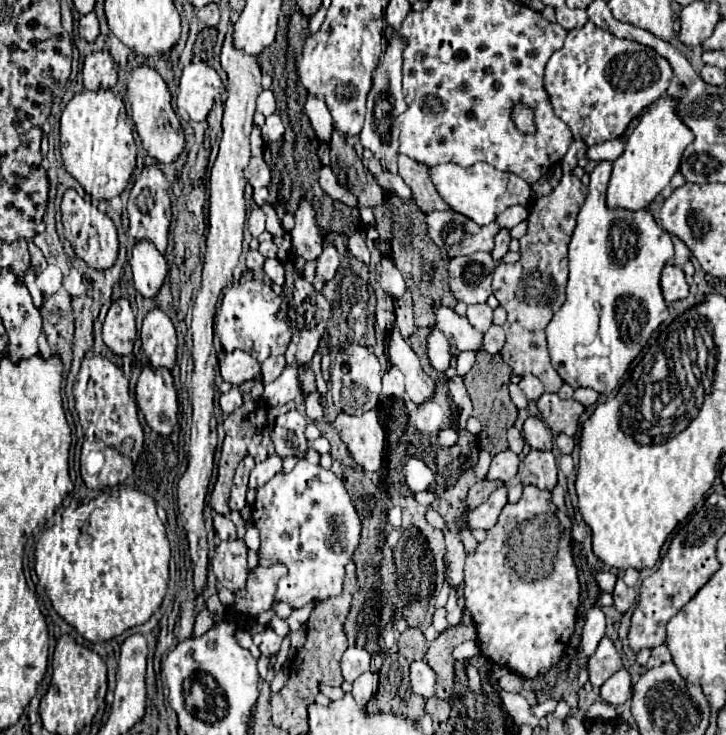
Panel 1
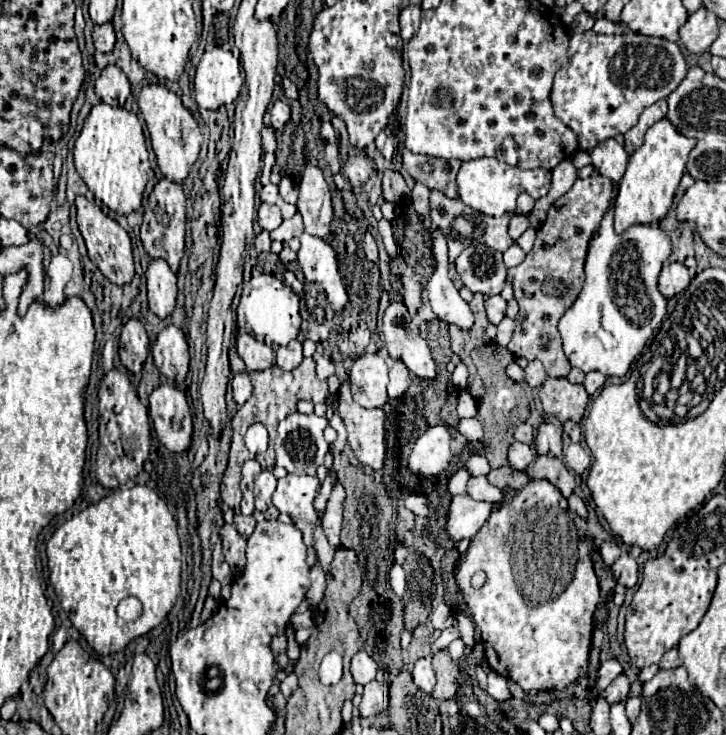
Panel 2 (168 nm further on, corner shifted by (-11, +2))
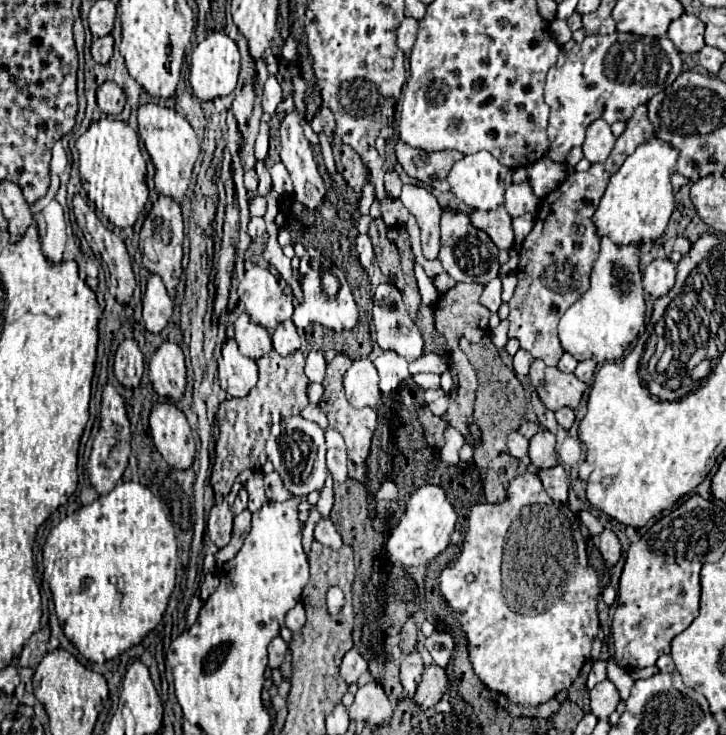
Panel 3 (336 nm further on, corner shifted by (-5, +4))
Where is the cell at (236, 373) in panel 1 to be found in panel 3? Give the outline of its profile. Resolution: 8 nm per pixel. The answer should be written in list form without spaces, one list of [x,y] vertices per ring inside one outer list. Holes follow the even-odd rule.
[[[242,313],[236,321],[234,321],[234,339],[240,347],[240,353],[250,357],[250,359],[260,359],[262,355],[272,351],[272,339],[268,335],[268,331],[260,325],[250,323],[248,315]]]

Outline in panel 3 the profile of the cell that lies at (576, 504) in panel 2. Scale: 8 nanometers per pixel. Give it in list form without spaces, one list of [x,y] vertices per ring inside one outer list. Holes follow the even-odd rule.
[[[580,511],[578,513],[578,517],[580,517],[580,521],[588,527],[588,531],[590,531],[590,535],[594,535],[594,537],[600,537],[600,533],[602,533],[602,523],[590,513],[590,511]]]

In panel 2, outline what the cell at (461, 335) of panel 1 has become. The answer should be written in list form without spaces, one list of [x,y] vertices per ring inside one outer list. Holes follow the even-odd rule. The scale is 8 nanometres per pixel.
[[[432,229],[432,255],[434,255],[434,273],[426,285],[432,311],[438,319],[446,323],[456,323],[462,329],[470,329],[474,315],[468,303],[460,297],[448,275],[448,245],[442,229]]]

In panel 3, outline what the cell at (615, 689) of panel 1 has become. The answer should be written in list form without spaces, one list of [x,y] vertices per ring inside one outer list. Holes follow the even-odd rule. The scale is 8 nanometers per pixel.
[[[602,681],[598,683],[592,691],[590,691],[590,707],[592,707],[592,713],[598,717],[598,719],[608,719],[608,715],[616,709],[616,705],[620,703],[620,697],[618,697],[618,689],[612,681]]]

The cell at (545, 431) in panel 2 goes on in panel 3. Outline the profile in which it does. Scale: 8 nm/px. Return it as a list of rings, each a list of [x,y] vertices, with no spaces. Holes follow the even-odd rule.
[[[540,429],[532,439],[530,439],[530,461],[532,467],[536,469],[546,469],[546,467],[554,467],[558,463],[556,459],[556,451],[554,451],[554,433]]]

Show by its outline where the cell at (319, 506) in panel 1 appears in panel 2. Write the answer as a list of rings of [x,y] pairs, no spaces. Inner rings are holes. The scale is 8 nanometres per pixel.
[[[286,475],[278,479],[278,487],[272,497],[272,503],[278,507],[278,511],[288,513],[294,519],[294,525],[300,527],[300,531],[304,533],[310,565],[314,565],[314,559],[316,559],[316,553],[314,553],[316,511],[312,507],[312,501],[318,495],[318,485],[320,485],[318,477]]]

